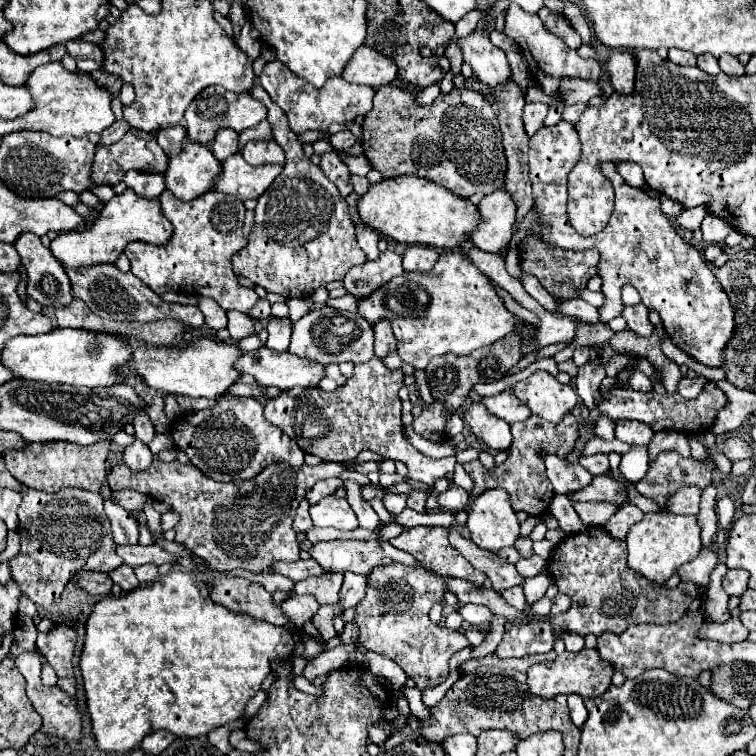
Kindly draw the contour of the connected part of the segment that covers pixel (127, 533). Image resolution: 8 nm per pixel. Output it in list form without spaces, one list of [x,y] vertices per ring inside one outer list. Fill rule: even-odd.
[[[106,500],[104,512],[112,524],[112,536],[116,544],[136,544],[138,542],[138,522],[130,518],[130,514],[124,508]]]

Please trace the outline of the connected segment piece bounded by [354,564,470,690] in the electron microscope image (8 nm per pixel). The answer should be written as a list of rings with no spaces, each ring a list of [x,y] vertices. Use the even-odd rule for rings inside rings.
[[[390,564],[388,568],[376,568],[376,572],[368,574],[368,592],[356,606],[354,622],[360,628],[360,644],[392,658],[416,682],[418,690],[444,682],[450,674],[450,658],[470,644],[464,634],[454,634],[430,622],[428,612],[434,602],[442,600],[444,592],[446,588],[440,584],[440,576],[420,572],[418,568],[404,568],[402,564]]]

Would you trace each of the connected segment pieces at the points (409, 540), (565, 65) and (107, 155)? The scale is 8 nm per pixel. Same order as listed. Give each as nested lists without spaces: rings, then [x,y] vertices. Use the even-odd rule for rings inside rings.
[[[414,526],[404,528],[404,532],[390,540],[394,548],[406,550],[412,556],[416,556],[422,564],[432,564],[436,572],[444,572],[448,576],[460,576],[466,580],[472,580],[474,584],[484,582],[484,574],[480,574],[472,564],[450,546],[446,530],[444,528],[426,528],[426,526]]]
[[[510,4],[510,8],[504,12],[504,18],[506,18],[504,34],[514,38],[518,42],[518,46],[534,60],[534,62],[528,62],[530,64],[530,74],[538,82],[538,86],[544,90],[544,94],[556,94],[562,78],[582,78],[582,80],[592,80],[592,82],[598,82],[602,78],[600,62],[580,58],[576,50],[566,46],[556,34],[552,34],[542,24],[538,14],[524,12],[518,4]]]
[[[130,128],[122,140],[118,140],[120,144],[114,146],[98,146],[94,162],[92,162],[92,182],[94,184],[104,184],[104,186],[114,186],[122,180],[122,176],[128,170],[138,170],[138,172],[146,172],[146,174],[162,174],[166,170],[168,158],[164,154],[164,150],[158,146],[156,142],[156,134],[152,132],[142,132],[138,128]]]

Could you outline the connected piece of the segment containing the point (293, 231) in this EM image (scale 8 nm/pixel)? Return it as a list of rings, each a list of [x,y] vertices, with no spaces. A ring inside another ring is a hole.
[[[256,82],[250,96],[260,100],[268,108],[268,122],[274,132],[274,140],[286,150],[286,166],[270,188],[258,198],[256,220],[248,234],[244,250],[232,256],[232,268],[236,274],[250,278],[256,286],[284,298],[308,298],[316,288],[334,280],[344,280],[352,266],[366,262],[366,254],[356,244],[356,228],[348,214],[346,200],[338,188],[320,172],[310,158],[304,156],[302,144],[288,128],[282,110]]]

